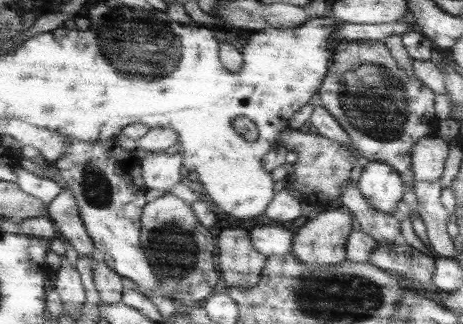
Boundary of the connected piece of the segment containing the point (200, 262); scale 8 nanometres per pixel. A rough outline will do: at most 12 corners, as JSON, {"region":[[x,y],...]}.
{"region":[[165,193],[139,215],[157,294],[191,307],[220,287],[214,240]]}

